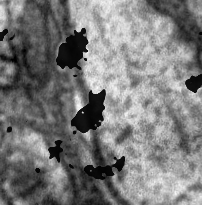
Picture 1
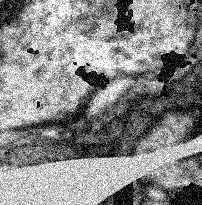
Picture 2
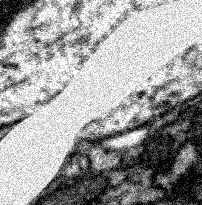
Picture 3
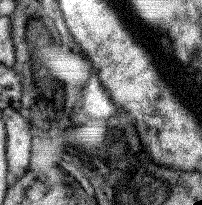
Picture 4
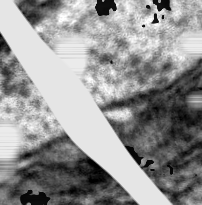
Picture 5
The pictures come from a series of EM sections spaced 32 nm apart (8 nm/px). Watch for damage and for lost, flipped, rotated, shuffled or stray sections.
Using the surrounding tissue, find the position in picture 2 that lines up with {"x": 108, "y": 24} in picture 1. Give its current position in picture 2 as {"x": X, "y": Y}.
{"x": 16, "y": 92}

